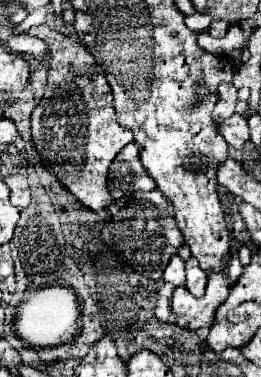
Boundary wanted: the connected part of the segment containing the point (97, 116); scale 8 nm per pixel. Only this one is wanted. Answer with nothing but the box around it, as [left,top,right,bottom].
[28,24,134,212]

